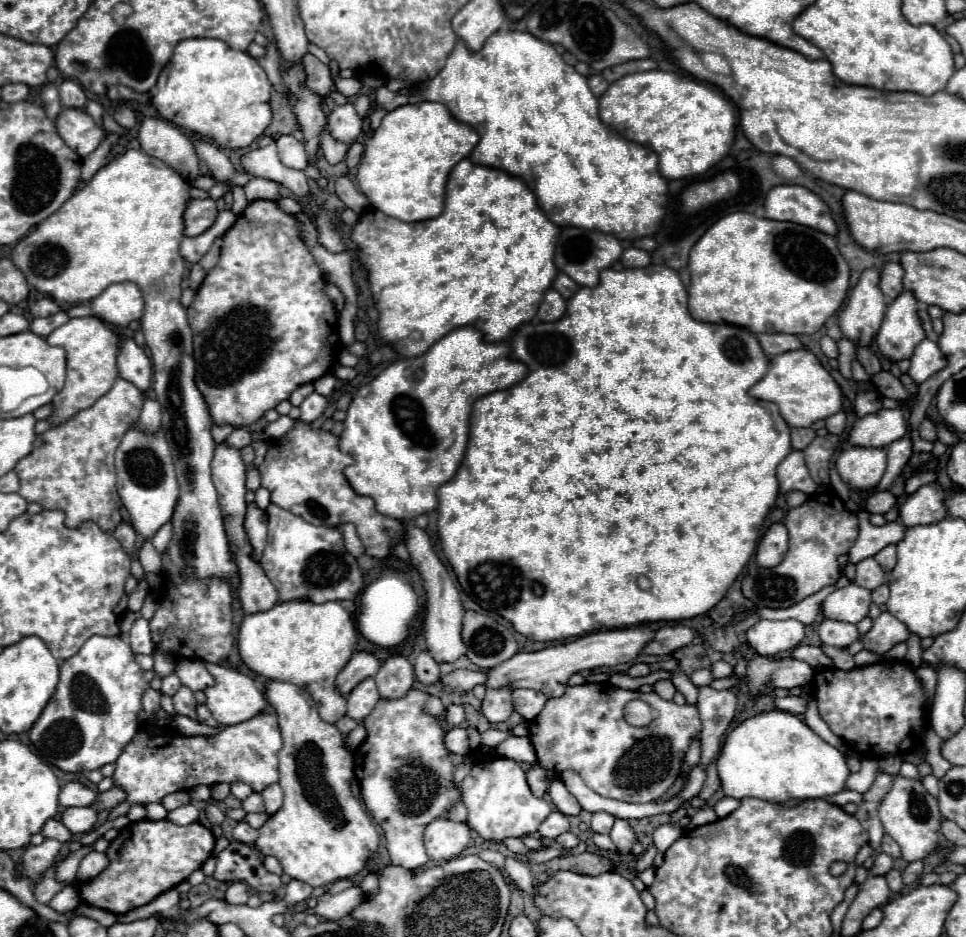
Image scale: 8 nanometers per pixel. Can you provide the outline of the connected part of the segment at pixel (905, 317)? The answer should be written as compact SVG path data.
M904 290L886 310L876 334L876 346L886 358L902 360L910 358L922 338L926 338L926 334L918 318L918 300L910 290Z

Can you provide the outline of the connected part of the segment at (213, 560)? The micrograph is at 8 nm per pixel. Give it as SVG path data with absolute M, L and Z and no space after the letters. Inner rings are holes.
M126 150L122 156L102 166L94 174L94 178L84 184L72 198L68 198L60 210L46 218L42 226L38 224L36 230L22 238L12 252L12 262L24 272L32 288L52 296L54 300L70 304L96 298L112 282L130 280L140 286L146 300L140 324L150 348L154 364L154 392L158 396L158 402L162 404L162 428L166 430L166 440L172 448L172 458L176 462L176 476L180 484L180 498L172 516L174 536L168 544L168 550L164 552L164 572L178 584L184 582L182 570L192 566L196 568L198 578L222 576L232 586L238 586L238 566L230 558L224 518L218 506L216 488L210 478L210 462L216 446L210 436L214 420L208 412L204 396L194 382L196 362L192 356L192 330L188 326L186 308L180 304L180 282L186 270L184 258L180 256L180 240L184 238L184 210L190 200L190 184L182 180L180 174L170 170L162 160L150 158L142 150Z

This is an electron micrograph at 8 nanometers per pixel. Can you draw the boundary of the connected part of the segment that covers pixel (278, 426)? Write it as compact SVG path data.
M280 416L276 422L272 422L272 424L268 424L268 426L264 428L264 434L266 434L268 438L272 438L272 440L278 440L278 438L282 438L292 426L294 426L294 420L292 420L290 416Z

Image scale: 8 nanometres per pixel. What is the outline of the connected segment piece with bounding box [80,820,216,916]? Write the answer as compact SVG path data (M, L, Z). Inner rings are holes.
M170 820L130 822L124 830L120 830L116 840L110 842L106 852L110 866L98 878L80 886L80 898L90 906L108 910L118 916L130 912L186 880L204 864L208 856L212 856L214 844L216 838L212 832L198 822L190 826L178 826Z

